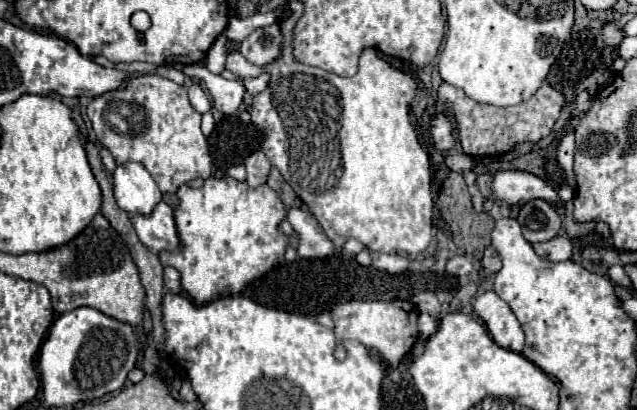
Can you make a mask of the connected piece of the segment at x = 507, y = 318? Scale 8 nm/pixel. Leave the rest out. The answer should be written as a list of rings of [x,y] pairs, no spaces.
[[[483,292],[475,298],[473,308],[479,318],[487,324],[489,334],[499,346],[509,348],[513,352],[521,352],[523,330],[507,302],[503,302],[495,292]]]

